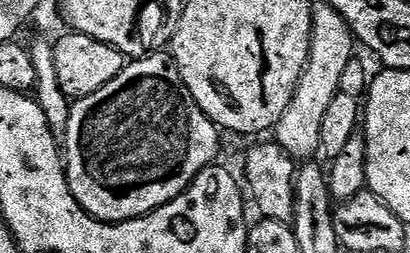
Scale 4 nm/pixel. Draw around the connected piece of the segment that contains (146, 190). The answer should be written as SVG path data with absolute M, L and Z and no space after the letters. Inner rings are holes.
M148 52L142 58L129 61L124 70L118 72L118 76L114 76L114 80L110 80L110 84L98 88L98 92L94 92L90 96L75 99L71 106L72 111L68 114L68 150L66 146L68 187L78 200L80 207L100 222L125 222L131 218L140 218L144 214L154 212L159 206L164 206L170 200L174 200L206 167L217 161L216 149L220 146L221 131L216 123L204 115L202 108L194 100L194 96L190 96L190 88L186 88L171 53Z

